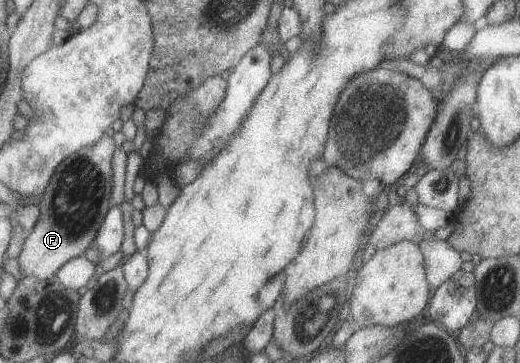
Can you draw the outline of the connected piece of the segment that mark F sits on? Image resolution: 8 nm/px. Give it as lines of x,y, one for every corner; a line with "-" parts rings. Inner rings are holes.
105,133
93,146
73,151
60,162
51,184
41,196
41,218
27,234
18,256
21,278
33,275
47,280
58,275
66,262
80,257
91,247
105,215
112,207
112,158
115,147
113,137

